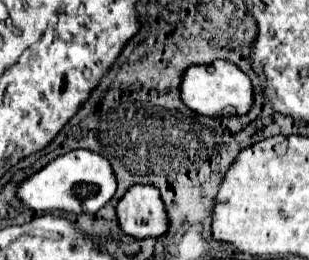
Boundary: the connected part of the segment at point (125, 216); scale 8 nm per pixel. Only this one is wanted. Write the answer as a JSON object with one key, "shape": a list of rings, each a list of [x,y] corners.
{"shape":[[[131,186],[117,202],[115,212],[121,230],[137,240],[161,236],[167,230],[167,212],[153,186]]]}

